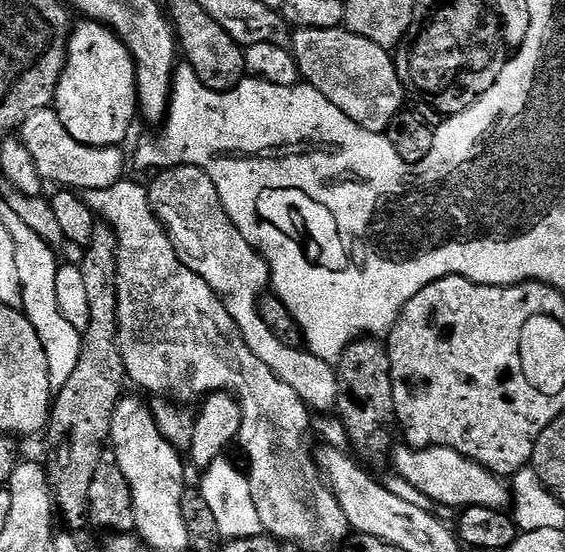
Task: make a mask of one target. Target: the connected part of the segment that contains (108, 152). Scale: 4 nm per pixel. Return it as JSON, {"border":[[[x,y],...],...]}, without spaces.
{"border":[[[56,108],[40,109],[35,111],[25,120],[19,130],[21,141],[31,151],[31,159],[35,159],[35,167],[39,167],[39,175],[42,182],[54,181],[57,187],[68,187],[73,191],[84,191],[87,189],[106,189],[115,183],[126,180],[125,161],[127,165],[127,153],[125,157],[124,148],[121,147],[91,147],[71,139],[71,135],[63,127]]]}

